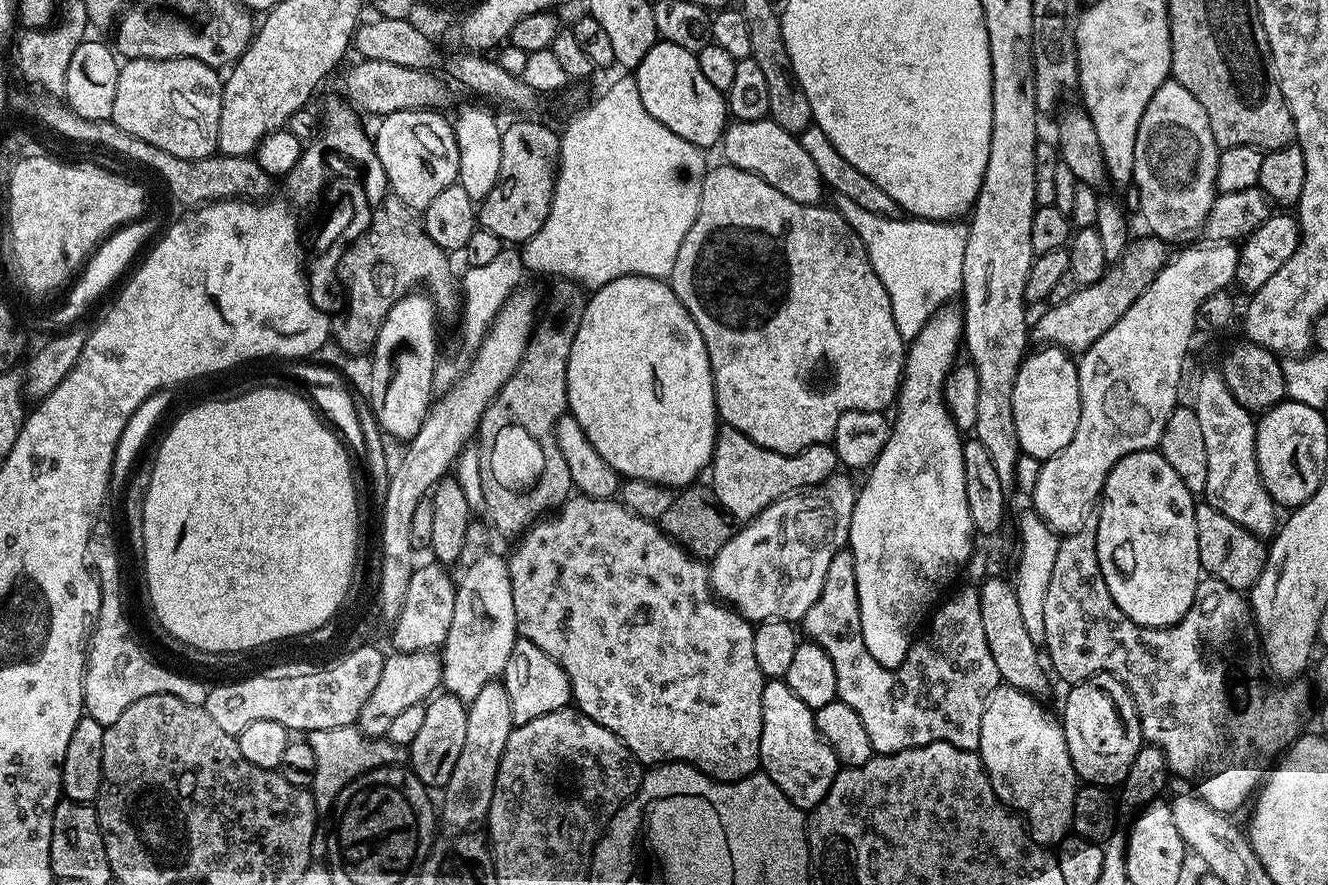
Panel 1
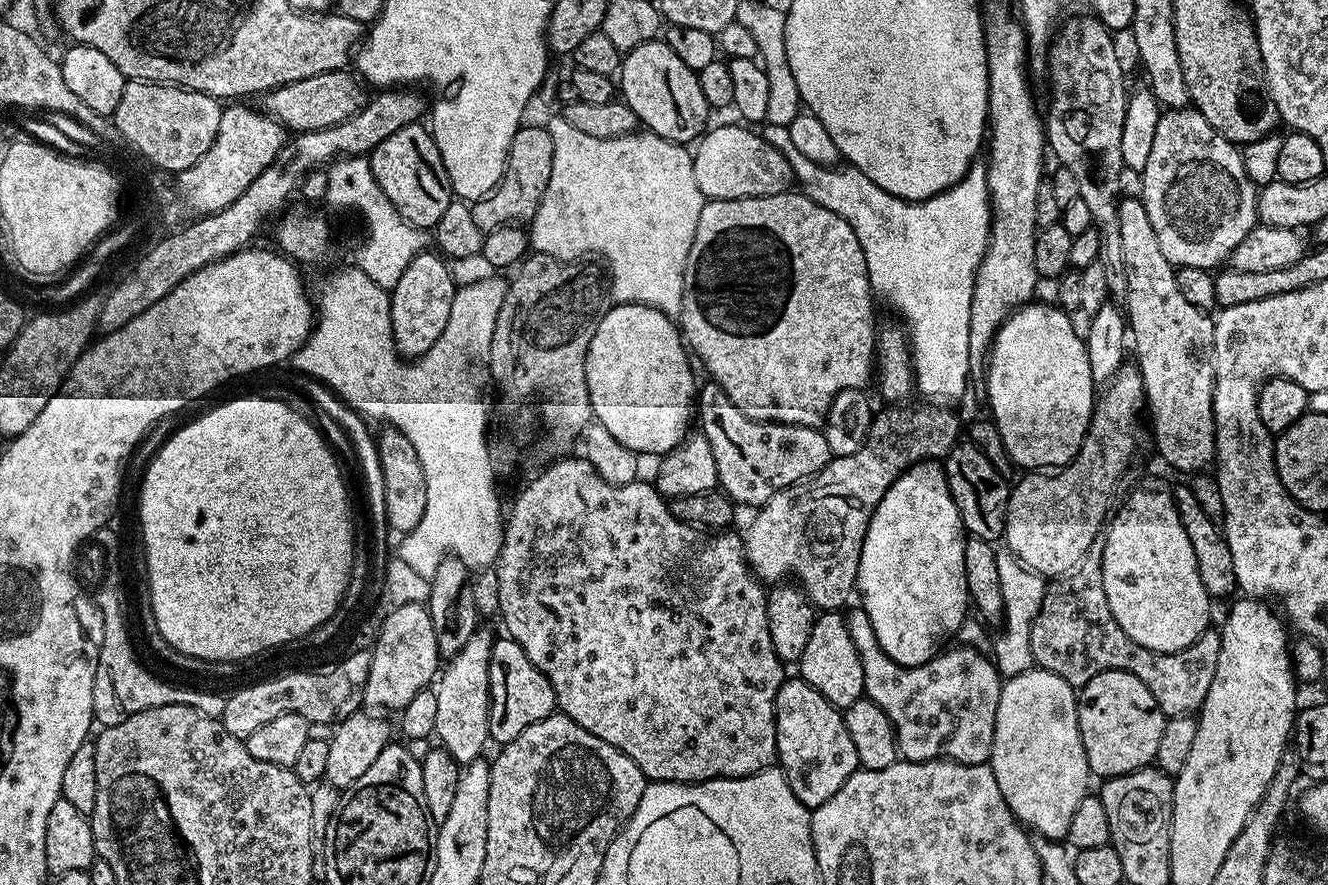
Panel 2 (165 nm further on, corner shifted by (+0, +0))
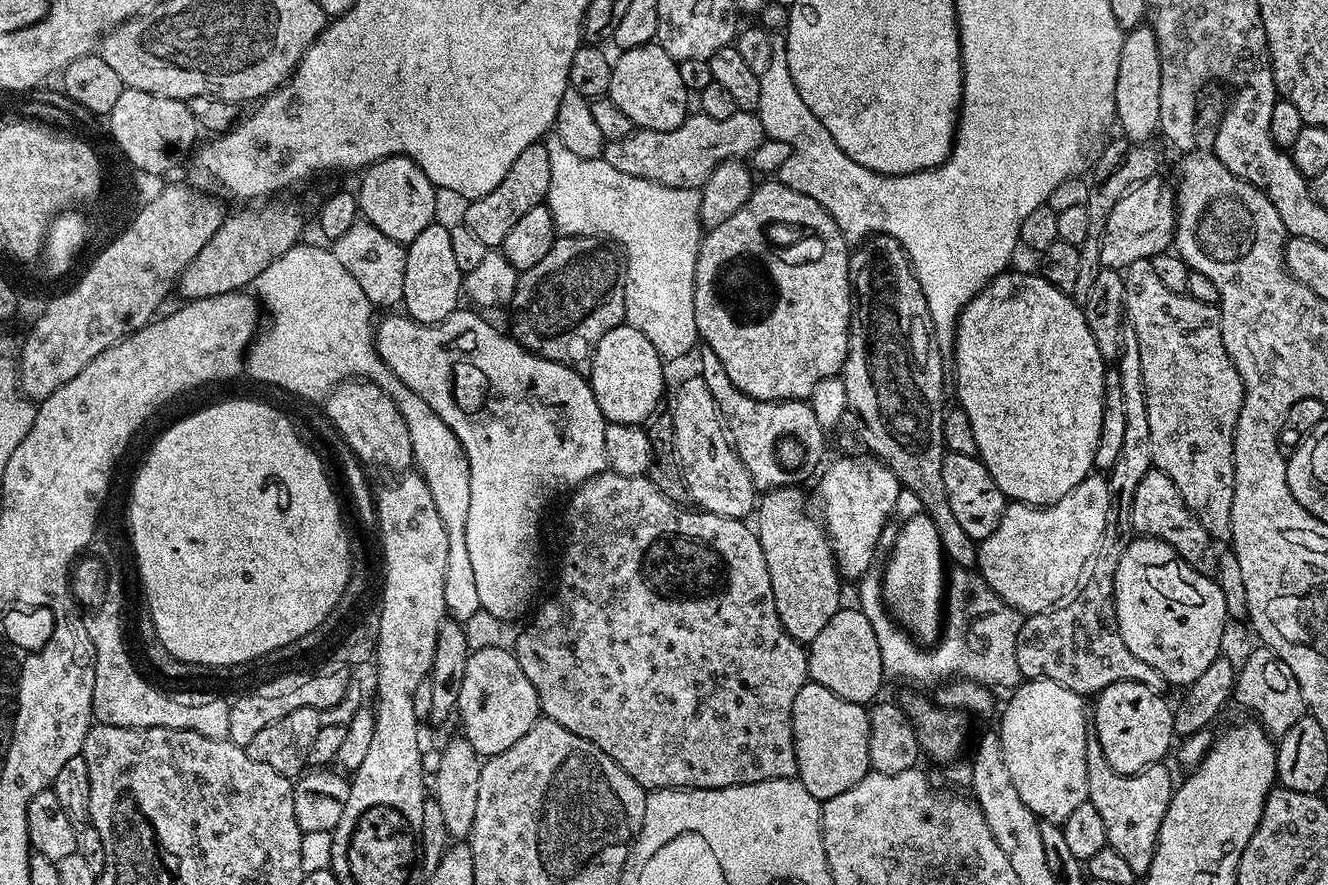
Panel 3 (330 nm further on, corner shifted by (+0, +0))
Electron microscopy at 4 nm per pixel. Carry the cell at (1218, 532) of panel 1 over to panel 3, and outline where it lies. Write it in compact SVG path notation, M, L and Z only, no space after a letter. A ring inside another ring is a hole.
M1148 471L1146 478L1142 478L1142 482L1138 482L1138 486L1131 489L1130 496L1132 496L1133 533L1153 536L1155 540L1174 546L1177 554L1203 576L1212 576L1215 573L1217 549L1214 547L1212 536L1202 526L1202 522L1194 518L1182 494L1178 494L1178 486L1170 482L1166 473Z

